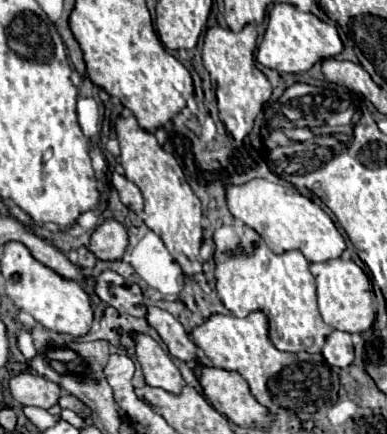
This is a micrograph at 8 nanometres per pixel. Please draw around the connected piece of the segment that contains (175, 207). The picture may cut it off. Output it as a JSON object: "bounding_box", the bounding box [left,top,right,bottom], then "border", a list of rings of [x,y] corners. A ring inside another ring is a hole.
{"bounding_box":[115,117,203,277],"border":[[[121,117],[115,123],[115,133],[121,145],[119,163],[125,169],[125,177],[141,189],[143,199],[145,199],[145,207],[143,207],[145,225],[163,239],[167,251],[181,265],[185,275],[193,277],[201,273],[203,271],[201,269],[203,259],[199,257],[199,247],[201,247],[201,237],[203,237],[201,201],[191,191],[177,159],[171,153],[163,151],[155,135],[141,129],[135,117],[127,117],[127,119]]]}

